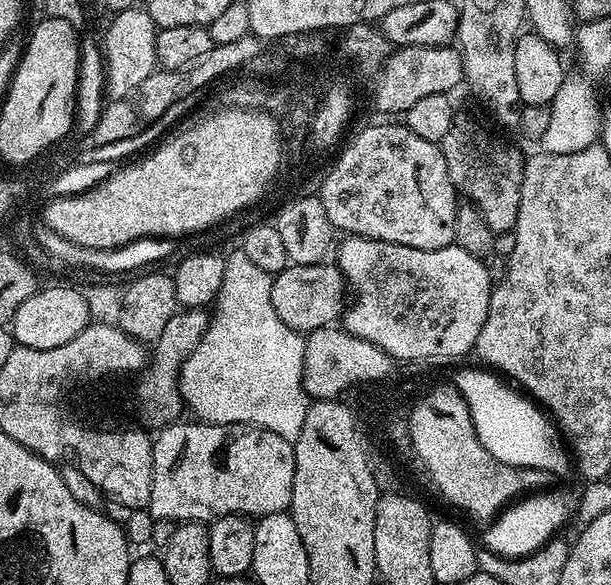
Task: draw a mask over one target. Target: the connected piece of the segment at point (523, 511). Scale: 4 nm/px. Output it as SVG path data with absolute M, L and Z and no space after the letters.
M553 487L535 494L529 494L503 509L491 521L492 524L484 532L483 547L489 548L499 556L529 556L537 552L542 545L557 535L556 532L568 519L576 516L578 503L577 493L571 492L568 488Z

